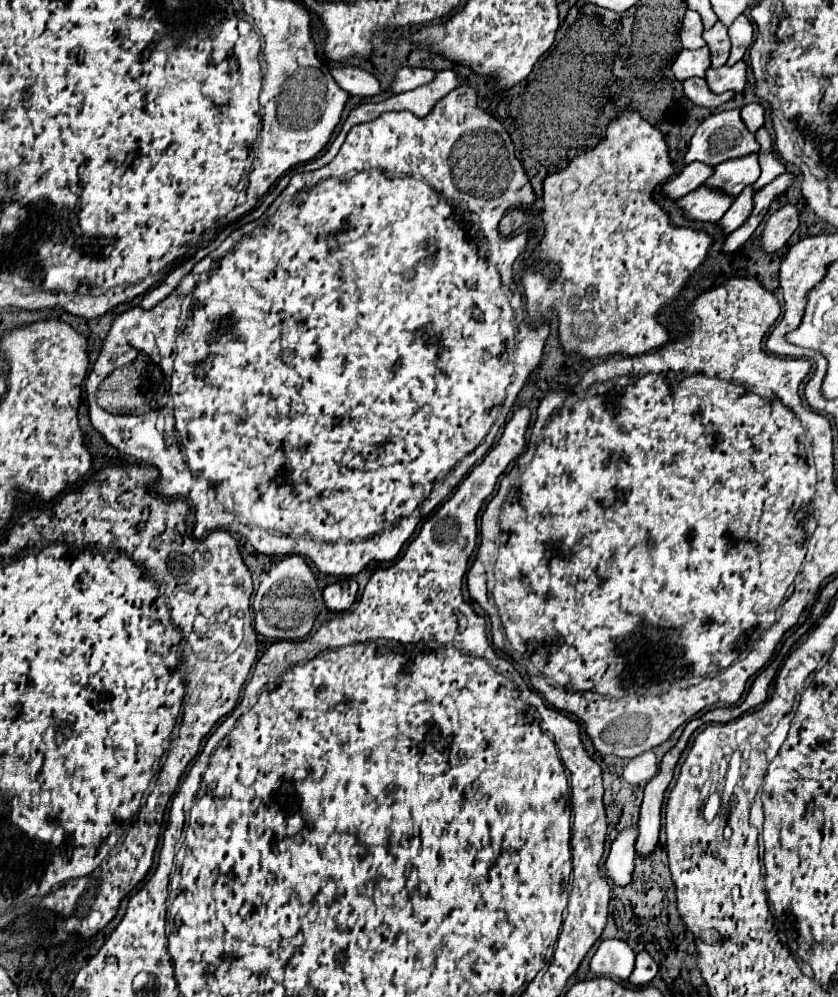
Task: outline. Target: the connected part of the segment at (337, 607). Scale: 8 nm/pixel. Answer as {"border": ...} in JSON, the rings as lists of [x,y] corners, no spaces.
{"border":[[[345,577],[323,589],[325,605],[331,611],[347,611],[353,605],[355,597],[357,597],[357,583],[351,577]]]}

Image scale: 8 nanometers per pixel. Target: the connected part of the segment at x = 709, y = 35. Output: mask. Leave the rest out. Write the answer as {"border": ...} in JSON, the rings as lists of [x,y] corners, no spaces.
{"border":[[[717,21],[709,31],[703,31],[703,39],[711,51],[711,67],[717,69],[721,65],[725,65],[727,57],[729,57],[729,35],[727,35],[727,27]]]}

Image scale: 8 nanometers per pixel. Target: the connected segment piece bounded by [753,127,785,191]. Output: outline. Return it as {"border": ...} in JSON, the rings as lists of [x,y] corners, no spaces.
{"border":[[[761,127],[757,131],[757,143],[759,147],[759,163],[761,163],[761,177],[757,179],[757,183],[753,185],[753,191],[763,189],[767,183],[771,183],[775,177],[779,177],[781,173],[785,173],[785,165],[775,157],[773,153],[773,145],[771,145],[771,137],[767,133],[765,127]]]}

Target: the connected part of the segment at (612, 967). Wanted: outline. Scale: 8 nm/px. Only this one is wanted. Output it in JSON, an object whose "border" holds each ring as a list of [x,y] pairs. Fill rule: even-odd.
{"border":[[[605,939],[597,947],[593,959],[591,959],[591,971],[597,975],[607,975],[625,981],[635,963],[635,953],[625,941],[619,939]]]}

